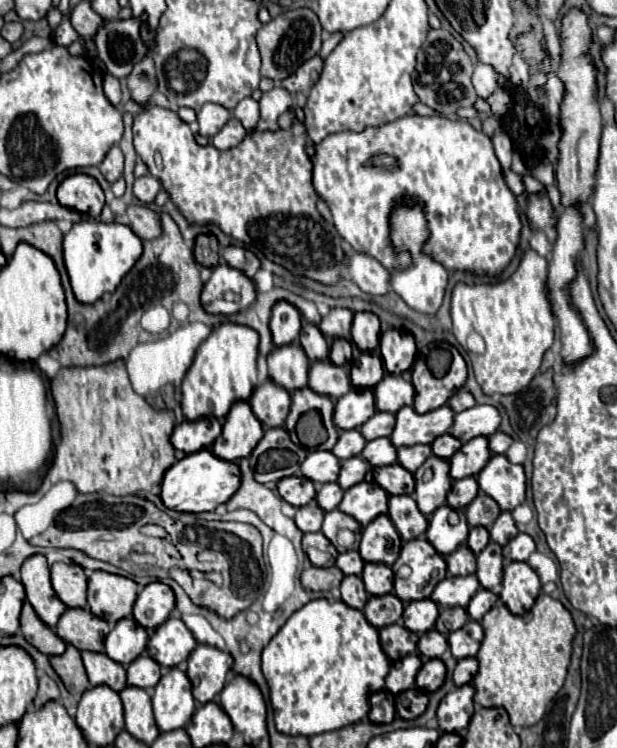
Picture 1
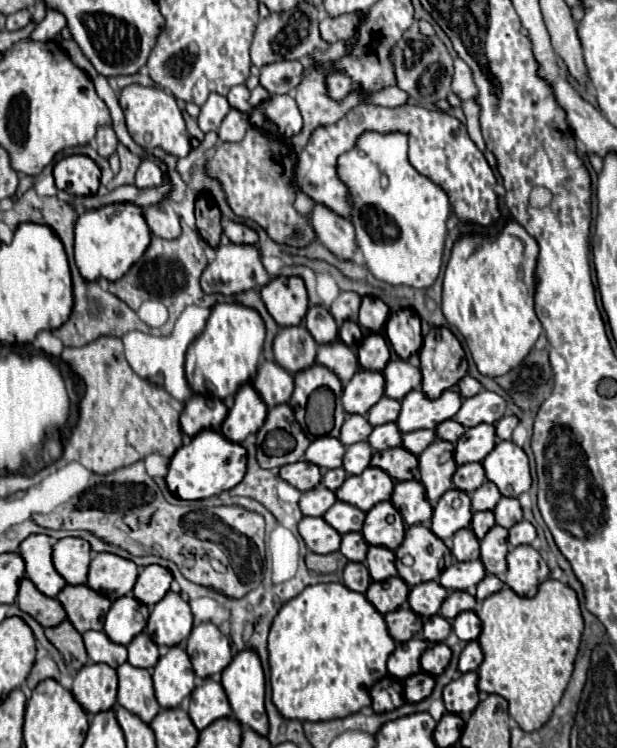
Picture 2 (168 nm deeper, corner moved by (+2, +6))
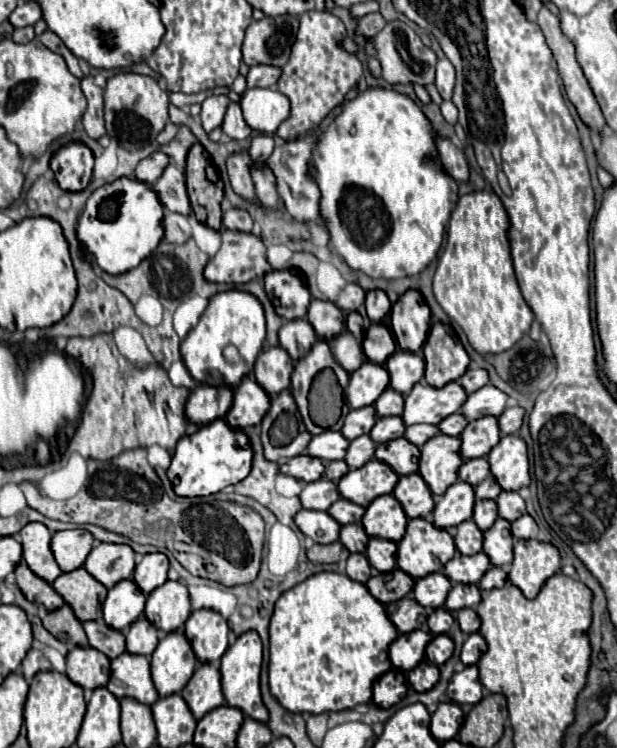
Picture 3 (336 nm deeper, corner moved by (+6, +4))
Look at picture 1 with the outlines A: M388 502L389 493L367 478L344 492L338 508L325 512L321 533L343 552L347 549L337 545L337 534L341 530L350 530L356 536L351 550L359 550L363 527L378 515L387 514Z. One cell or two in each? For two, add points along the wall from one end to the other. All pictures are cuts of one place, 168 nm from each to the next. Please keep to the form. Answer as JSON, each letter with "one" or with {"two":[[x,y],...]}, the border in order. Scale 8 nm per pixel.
{"A":{"two":[[336,508],[349,514],[362,527]]}}

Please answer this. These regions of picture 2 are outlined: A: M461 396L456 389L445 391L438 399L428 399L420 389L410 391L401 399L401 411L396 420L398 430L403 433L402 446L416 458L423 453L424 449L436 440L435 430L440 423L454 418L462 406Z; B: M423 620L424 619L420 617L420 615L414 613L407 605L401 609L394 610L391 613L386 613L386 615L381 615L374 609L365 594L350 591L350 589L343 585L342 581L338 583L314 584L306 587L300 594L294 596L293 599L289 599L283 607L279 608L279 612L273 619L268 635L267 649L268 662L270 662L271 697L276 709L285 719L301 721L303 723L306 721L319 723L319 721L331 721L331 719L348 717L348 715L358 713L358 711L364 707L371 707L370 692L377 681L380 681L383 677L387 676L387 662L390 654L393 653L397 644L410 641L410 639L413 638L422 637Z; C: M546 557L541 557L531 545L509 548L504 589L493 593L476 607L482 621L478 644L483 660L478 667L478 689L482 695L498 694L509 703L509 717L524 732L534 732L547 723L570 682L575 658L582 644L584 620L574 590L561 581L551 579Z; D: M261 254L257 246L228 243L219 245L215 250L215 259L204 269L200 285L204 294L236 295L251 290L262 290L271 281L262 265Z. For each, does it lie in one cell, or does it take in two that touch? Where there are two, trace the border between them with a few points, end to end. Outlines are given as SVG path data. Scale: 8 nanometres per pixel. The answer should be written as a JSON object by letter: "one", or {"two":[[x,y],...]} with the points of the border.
{"A":{"two":[[434,430],[431,428],[419,428],[403,434]]},"B":{"two":[[383,615],[387,632],[397,643]]},"C":{"two":[[549,578],[546,578],[529,597],[520,596],[505,586]]},"D":"one"}

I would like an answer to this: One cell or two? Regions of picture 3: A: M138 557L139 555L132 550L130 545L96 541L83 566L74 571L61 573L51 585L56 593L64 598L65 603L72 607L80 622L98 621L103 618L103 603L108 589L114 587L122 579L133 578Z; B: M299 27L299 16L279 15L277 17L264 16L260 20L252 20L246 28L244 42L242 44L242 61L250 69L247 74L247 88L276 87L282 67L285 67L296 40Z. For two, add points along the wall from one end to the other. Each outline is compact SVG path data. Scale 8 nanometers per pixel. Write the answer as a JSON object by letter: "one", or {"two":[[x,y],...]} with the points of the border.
{"A":{"two":[[82,566],[95,578],[107,589]]},"B":{"two":[[249,67],[253,64],[261,63],[277,66],[280,69]]}}

